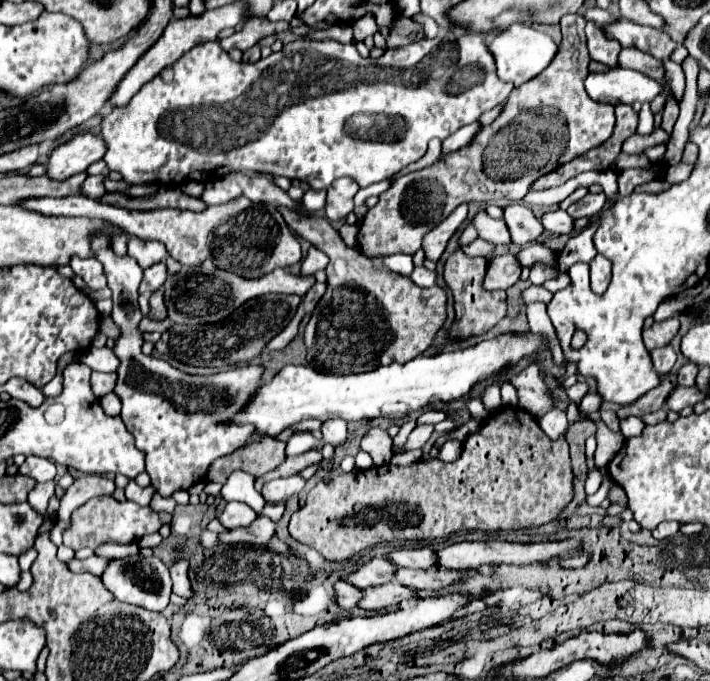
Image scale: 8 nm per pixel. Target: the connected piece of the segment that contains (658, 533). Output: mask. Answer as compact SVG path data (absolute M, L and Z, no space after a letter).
M662 522L662 524L658 524L658 526L652 530L652 536L654 536L656 540L664 540L664 538L674 536L674 534L678 532L678 528L680 528L680 524L676 524L676 522Z

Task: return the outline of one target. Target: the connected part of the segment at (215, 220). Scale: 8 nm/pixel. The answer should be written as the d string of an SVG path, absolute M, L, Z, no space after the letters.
M64 196L64 198L42 198L42 200L26 200L22 202L24 208L30 208L34 212L42 212L48 216L84 216L92 220L104 220L108 224L114 224L116 228L122 228L126 234L142 238L142 240L158 240L166 246L168 254L178 260L184 266L194 266L200 264L204 258L210 258L218 268L224 268L228 272L234 272L238 276L264 276L266 272L272 272L272 268L284 268L292 266L302 260L302 250L298 238L290 232L286 226L282 214L268 204L256 204L248 198L234 198L226 204L220 206L210 206L202 212L192 212L192 210L128 210L112 204L104 204L98 200L86 200L82 196Z

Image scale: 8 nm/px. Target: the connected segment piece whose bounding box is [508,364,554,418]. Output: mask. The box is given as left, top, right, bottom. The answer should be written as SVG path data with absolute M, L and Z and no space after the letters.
M538 364L526 366L518 376L510 378L508 382L518 390L518 404L532 416L542 418L548 410L554 408L554 402L548 394L548 386L540 376Z

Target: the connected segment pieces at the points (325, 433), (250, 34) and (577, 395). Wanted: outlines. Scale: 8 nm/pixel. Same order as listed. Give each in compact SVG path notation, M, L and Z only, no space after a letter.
M332 418L332 420L322 422L322 440L324 442L330 442L330 444L338 446L346 438L348 438L348 430L346 430L346 422L344 420Z
M250 16L250 20L246 20L246 24L242 26L242 30L234 32L230 38L220 40L220 44L222 44L222 48L226 52L232 50L232 48L240 48L244 52L248 48L254 48L260 42L260 38L266 38L266 36L278 34L278 32L284 32L288 28L290 28L288 24L270 22L264 16Z
M576 382L572 388L568 388L568 390L566 390L568 398L570 398L570 400L574 400L574 402L576 402L576 406L578 406L582 398L586 396L586 392L588 392L588 384L586 384L586 382Z

